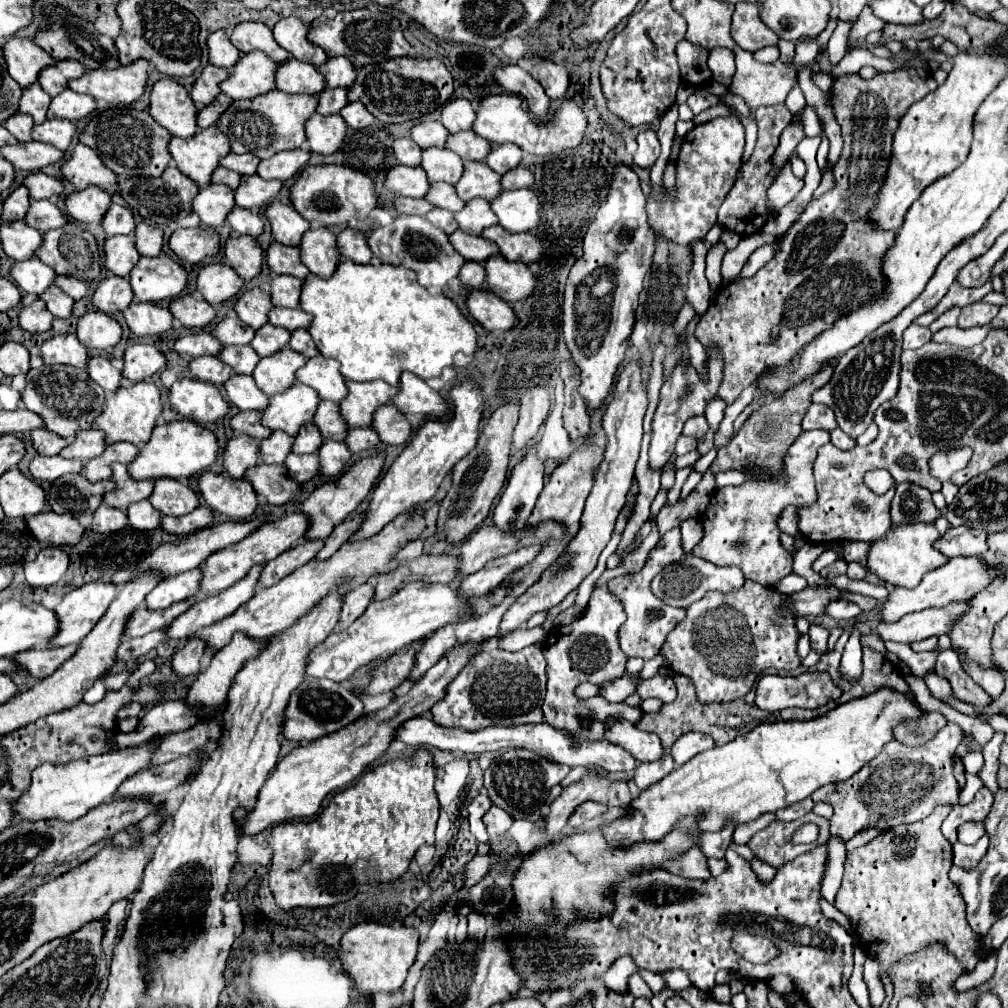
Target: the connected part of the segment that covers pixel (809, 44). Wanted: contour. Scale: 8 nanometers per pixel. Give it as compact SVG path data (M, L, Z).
M836 3L832 6L830 13L831 20L827 27L815 38L800 40L795 49L794 62L796 64L796 77L798 77L798 71L807 66L811 66L818 54L819 47L821 45L826 46L834 29L837 26L839 9Z

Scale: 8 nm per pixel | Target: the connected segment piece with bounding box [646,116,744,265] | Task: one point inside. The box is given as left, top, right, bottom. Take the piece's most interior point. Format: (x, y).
(711, 154)

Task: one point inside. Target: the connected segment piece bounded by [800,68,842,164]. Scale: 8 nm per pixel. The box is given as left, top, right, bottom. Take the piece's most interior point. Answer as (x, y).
(815, 97)

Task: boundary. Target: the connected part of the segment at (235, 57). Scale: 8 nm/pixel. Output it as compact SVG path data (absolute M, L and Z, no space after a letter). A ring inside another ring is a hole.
M222 30L208 36L208 48L210 48L210 62L214 66L228 68L228 70L232 70L236 62L244 56L244 52L240 52Z

